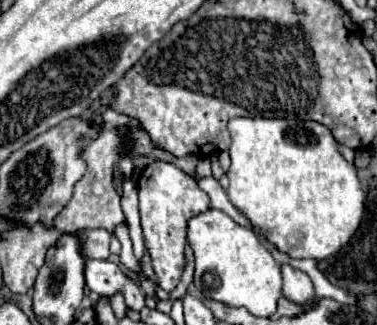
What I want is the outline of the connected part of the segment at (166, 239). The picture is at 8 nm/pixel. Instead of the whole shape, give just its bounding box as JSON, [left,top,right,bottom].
[137,162,209,292]

